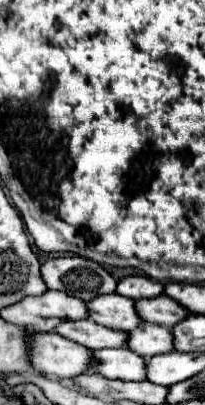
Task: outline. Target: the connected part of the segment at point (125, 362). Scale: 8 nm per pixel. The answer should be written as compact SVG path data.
M128 348L94 350L94 372L104 378L144 380L144 358Z

